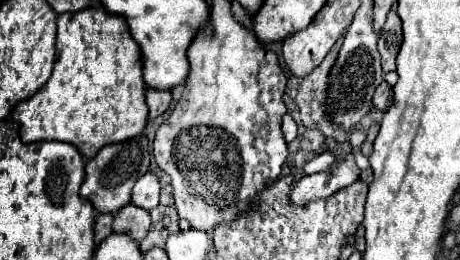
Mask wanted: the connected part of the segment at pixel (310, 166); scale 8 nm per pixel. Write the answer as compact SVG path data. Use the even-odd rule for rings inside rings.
M328 151L321 156L317 156L311 161L308 161L303 166L303 172L305 175L310 175L327 170L334 162L335 157L331 151Z

